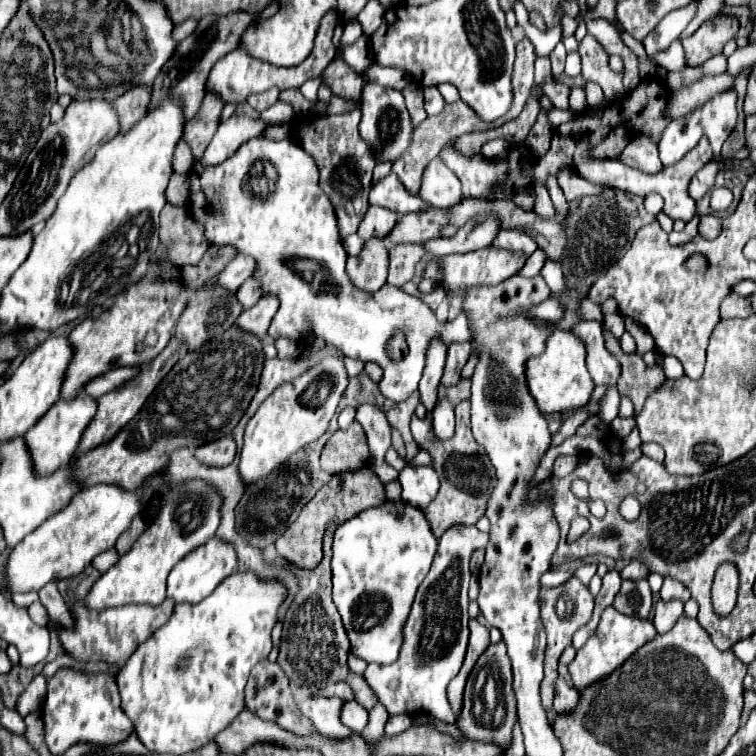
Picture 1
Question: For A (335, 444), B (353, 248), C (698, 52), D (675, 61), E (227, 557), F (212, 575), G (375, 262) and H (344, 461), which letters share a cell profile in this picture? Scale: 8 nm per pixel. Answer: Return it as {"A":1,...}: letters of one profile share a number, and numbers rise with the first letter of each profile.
{"A":1,"B":2,"C":3,"D":4,"E":5,"F":5,"G":6,"H":1}

